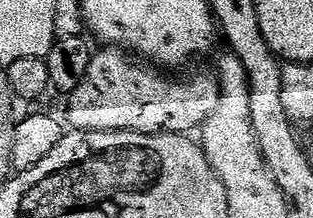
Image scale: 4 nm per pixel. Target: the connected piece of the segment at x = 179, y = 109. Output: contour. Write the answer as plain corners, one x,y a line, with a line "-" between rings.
106,47
101,51
103,53
95,52
93,56
91,56
90,62
88,63
88,71
84,75
84,79
80,83
80,87
76,87
68,95
70,106
66,109
67,118
65,117
65,120
68,122
68,125
68,120
70,120
69,128
71,130
81,131
84,133
87,133
88,131
104,131
105,133
143,133
144,135
156,135
157,133
181,133
183,135
190,135
193,134
193,129
194,132
201,130
202,124
204,124
208,119
208,115
212,115
213,109
216,108
218,83
211,74
210,77
206,73
190,73
187,77
178,77
182,75
167,75
165,72
159,71
157,68
147,67
145,64
131,59
125,52
119,51
117,48

